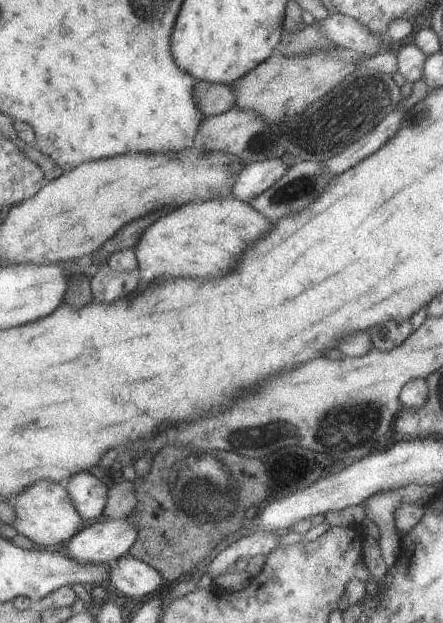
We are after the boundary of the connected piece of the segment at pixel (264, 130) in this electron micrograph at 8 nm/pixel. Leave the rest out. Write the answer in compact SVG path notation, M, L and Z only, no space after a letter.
M358 66L345 75L332 91L310 103L301 113L281 119L279 123L267 123L253 111L233 107L220 114L203 117L197 129L197 145L206 151L231 153L245 165L273 157L285 158L292 163L325 162L350 142L371 131L387 113L395 110L401 98L399 86L389 74Z

